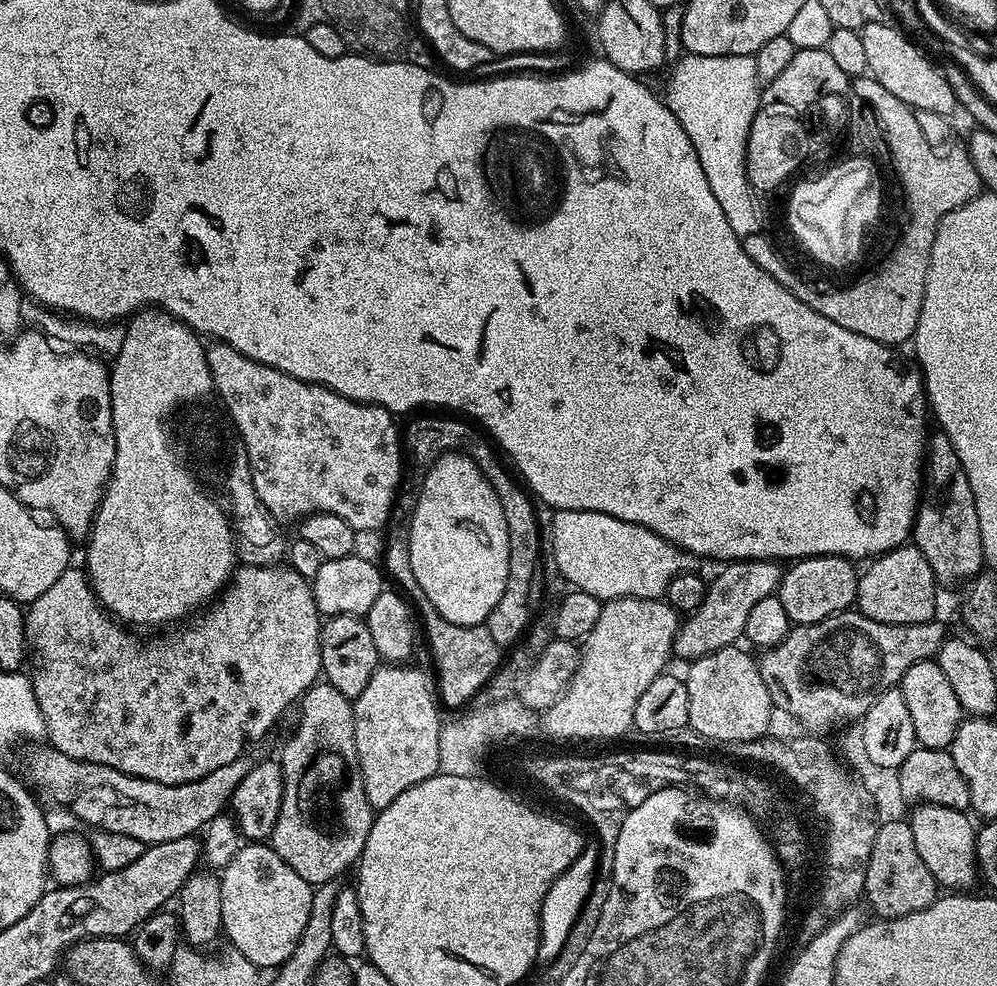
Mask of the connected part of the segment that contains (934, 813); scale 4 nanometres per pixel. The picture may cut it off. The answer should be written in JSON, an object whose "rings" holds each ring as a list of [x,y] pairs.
{"rings":[[[921,804],[911,809],[910,823],[914,830],[914,846],[918,846],[918,855],[922,857],[922,862],[926,862],[926,867],[930,869],[930,874],[934,874],[937,885],[944,890],[968,890],[975,880],[978,880],[978,865],[976,862],[976,833],[977,829],[972,828],[968,821],[967,811],[959,812],[950,806],[938,806],[937,804]]]}

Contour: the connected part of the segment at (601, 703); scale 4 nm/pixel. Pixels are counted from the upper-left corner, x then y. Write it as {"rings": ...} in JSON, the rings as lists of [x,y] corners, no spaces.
{"rings":[[[623,596],[617,600],[601,603],[598,622],[589,636],[584,637],[578,652],[576,673],[564,689],[563,694],[544,713],[544,724],[552,736],[560,740],[612,740],[633,727],[634,710],[638,698],[642,698],[646,686],[654,682],[665,671],[668,660],[673,659],[672,647],[676,632],[682,620],[676,609],[663,599],[643,600],[633,596]]]}

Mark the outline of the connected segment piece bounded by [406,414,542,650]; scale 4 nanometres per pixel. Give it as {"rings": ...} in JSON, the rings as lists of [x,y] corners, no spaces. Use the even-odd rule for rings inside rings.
{"rings":[[[428,414],[417,415],[420,417],[409,426],[408,432],[406,428],[406,452],[407,455],[408,452],[412,455],[412,464],[417,468],[417,473],[427,472],[438,457],[445,456],[448,452],[462,452],[471,460],[475,460],[476,465],[482,470],[482,474],[490,482],[490,486],[494,486],[494,494],[498,494],[498,502],[502,502],[502,514],[506,518],[506,530],[510,542],[508,577],[506,578],[506,590],[502,590],[502,598],[498,598],[498,606],[494,606],[484,627],[494,639],[494,646],[498,646],[502,650],[507,649],[507,644],[515,645],[529,627],[528,595],[532,592],[532,579],[535,576],[537,579],[538,565],[542,559],[541,534],[533,497],[525,491],[521,481],[510,471],[509,465],[502,459],[501,453],[490,443],[489,437],[477,431],[467,419],[451,420],[448,417],[451,415],[448,414],[424,415]]]}

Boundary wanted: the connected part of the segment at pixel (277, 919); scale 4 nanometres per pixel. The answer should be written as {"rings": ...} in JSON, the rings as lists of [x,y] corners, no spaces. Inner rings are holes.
{"rings":[[[245,843],[222,868],[220,876],[222,932],[228,935],[227,943],[261,970],[279,968],[302,938],[306,918],[310,918],[313,891],[313,885],[298,878],[267,843]]]}

